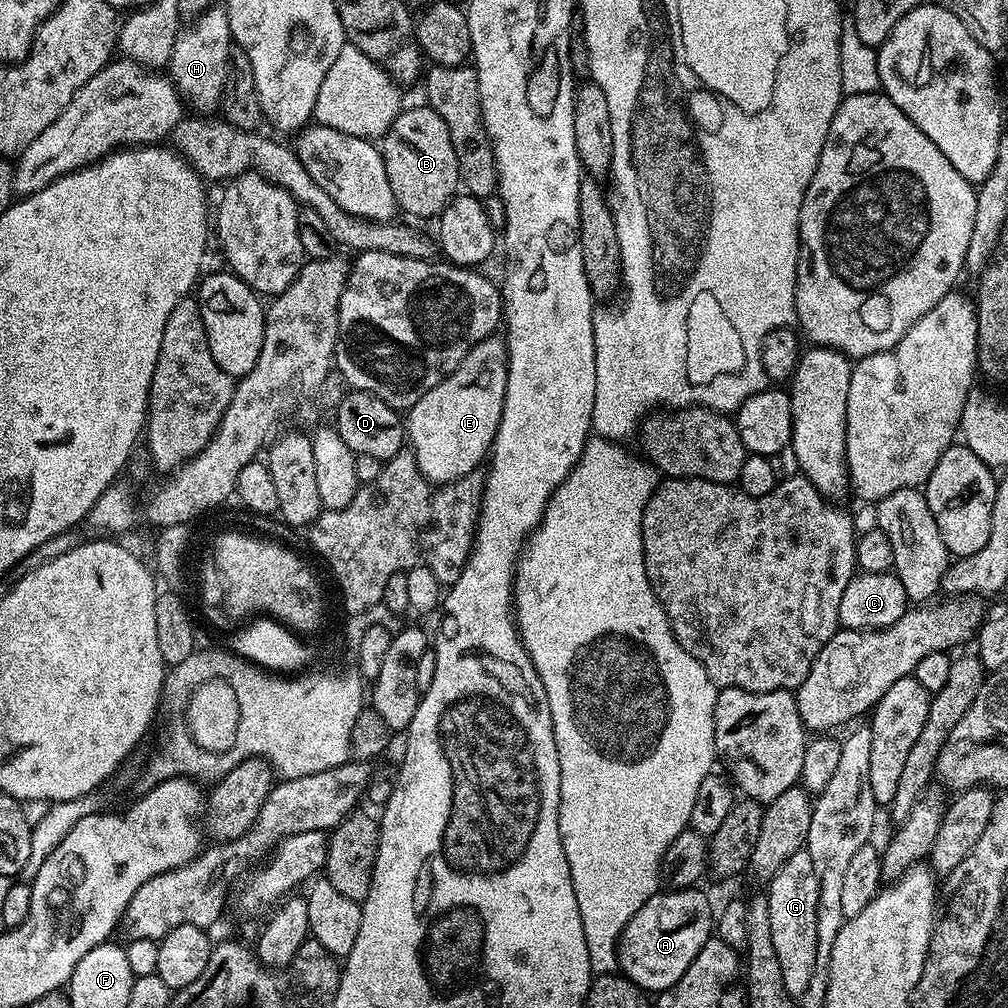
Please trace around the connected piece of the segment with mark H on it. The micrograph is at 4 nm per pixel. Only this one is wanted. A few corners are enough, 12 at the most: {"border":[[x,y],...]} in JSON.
{"border":[[223,6],[176,35],[166,72],[193,113],[221,107],[234,51]]}

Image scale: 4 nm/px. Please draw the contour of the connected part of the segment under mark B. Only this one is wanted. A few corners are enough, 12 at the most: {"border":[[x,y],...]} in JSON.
{"border":[[405,107],[384,155],[397,209],[439,217],[461,187],[440,115]]}

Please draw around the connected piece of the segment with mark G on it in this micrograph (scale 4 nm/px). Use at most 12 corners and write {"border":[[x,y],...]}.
{"border":[[795,852],[767,888],[774,950],[799,998],[818,970],[820,879]]}

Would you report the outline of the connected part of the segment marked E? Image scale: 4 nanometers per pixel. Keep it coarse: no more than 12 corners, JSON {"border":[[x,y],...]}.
{"border":[[478,342],[407,409],[434,486],[477,471],[502,418],[508,346]]}

